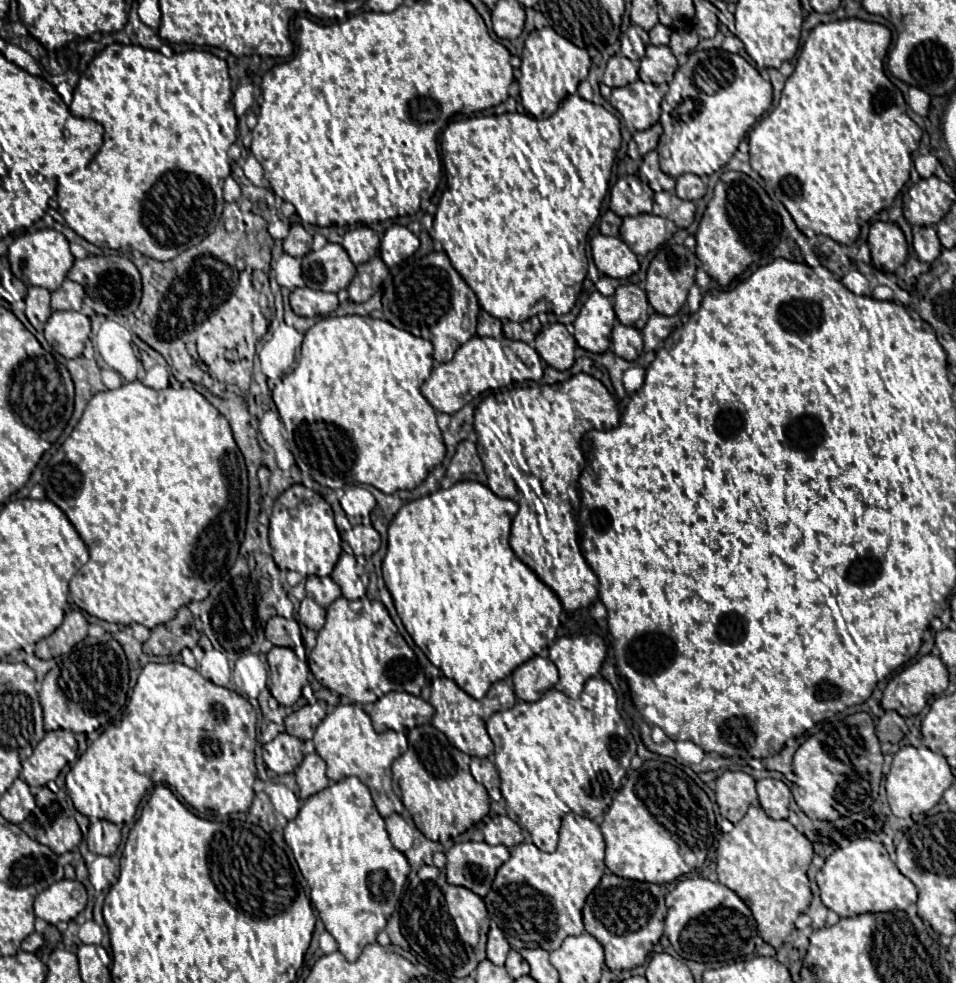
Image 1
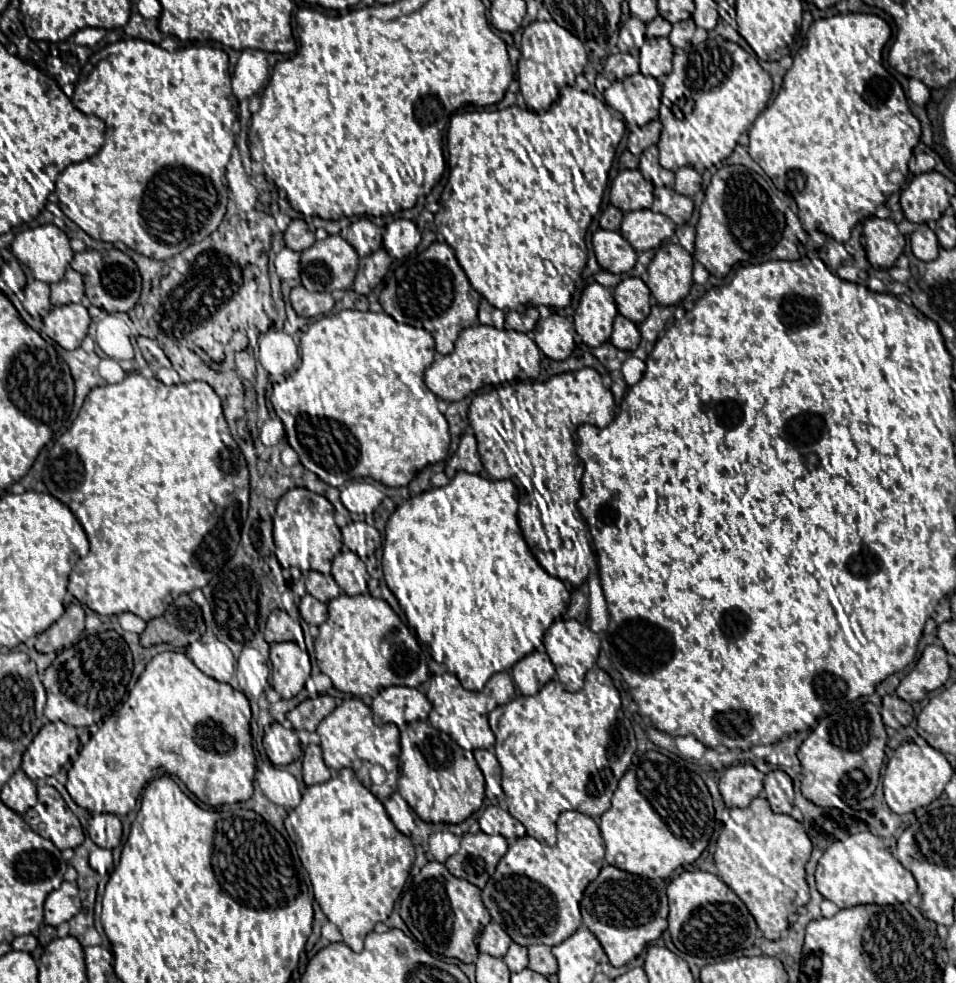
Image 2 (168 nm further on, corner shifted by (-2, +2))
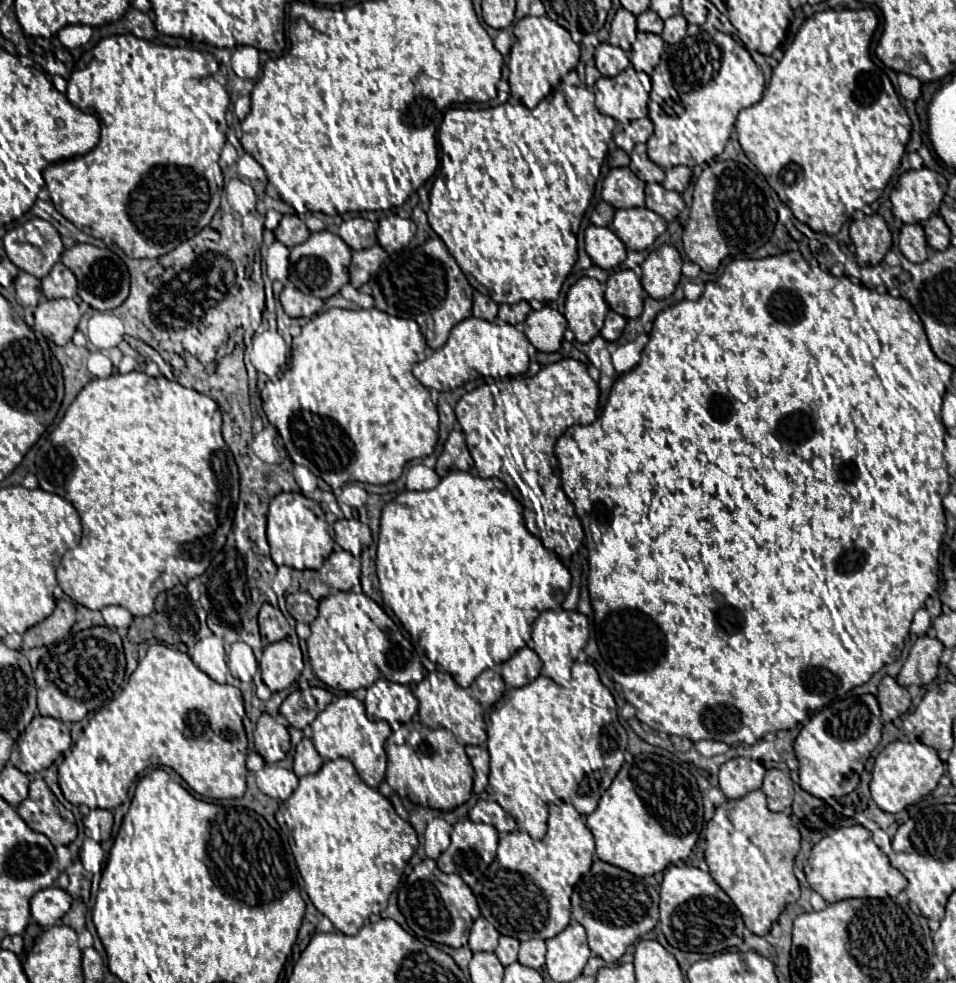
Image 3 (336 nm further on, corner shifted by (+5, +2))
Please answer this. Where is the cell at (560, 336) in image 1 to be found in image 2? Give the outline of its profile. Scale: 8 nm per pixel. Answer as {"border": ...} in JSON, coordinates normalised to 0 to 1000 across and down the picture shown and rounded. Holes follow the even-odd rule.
{"border":[[[584,319],[563,326],[556,336],[563,354],[577,366],[592,366],[600,356],[600,330]]]}

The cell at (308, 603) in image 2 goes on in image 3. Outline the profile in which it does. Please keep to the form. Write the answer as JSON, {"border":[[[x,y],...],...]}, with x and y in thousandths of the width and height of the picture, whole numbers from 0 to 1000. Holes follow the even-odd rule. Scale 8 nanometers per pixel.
{"border":[[[309,602],[300,606],[300,623],[317,635],[325,635],[332,629],[334,612],[327,610],[321,602]]]}

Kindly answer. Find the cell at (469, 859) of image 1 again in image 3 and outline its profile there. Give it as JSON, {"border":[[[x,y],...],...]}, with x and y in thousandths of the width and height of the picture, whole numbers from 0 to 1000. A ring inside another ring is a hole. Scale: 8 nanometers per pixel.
{"border":[[[491,832],[478,836],[472,846],[470,863],[457,873],[459,885],[480,889],[491,901],[516,877],[520,865],[520,844],[514,838],[493,836]]]}

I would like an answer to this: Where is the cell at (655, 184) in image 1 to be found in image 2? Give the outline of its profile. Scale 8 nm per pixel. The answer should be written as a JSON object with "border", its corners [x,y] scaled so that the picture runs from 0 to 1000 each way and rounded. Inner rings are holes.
{"border":[[[686,148],[679,150],[673,155],[668,164],[668,174],[676,183],[680,183],[685,190],[705,189],[705,175],[695,173],[689,167],[689,154]]]}

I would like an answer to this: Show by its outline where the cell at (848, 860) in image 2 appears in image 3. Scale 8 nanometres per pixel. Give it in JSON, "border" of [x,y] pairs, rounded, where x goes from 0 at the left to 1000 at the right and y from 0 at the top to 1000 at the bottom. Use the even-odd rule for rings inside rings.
{"border":[[[899,838],[861,850],[848,863],[848,871],[842,877],[842,891],[846,901],[865,918],[886,914],[936,914],[949,901],[949,893],[930,879],[930,873],[911,855],[911,846]]]}

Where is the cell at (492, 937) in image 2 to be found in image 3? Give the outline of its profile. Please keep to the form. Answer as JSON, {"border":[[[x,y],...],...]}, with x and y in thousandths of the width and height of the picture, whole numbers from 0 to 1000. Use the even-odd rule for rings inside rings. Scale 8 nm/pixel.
{"border":[[[499,934],[491,948],[491,964],[495,968],[516,968],[522,956],[522,948],[507,936]]]}

